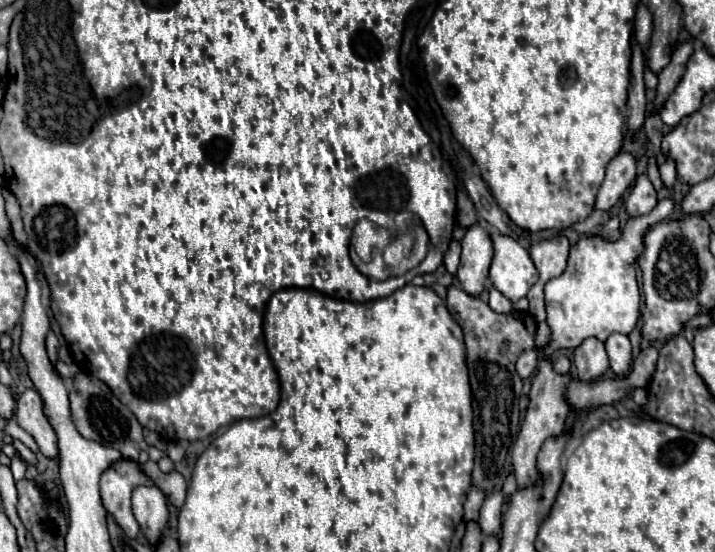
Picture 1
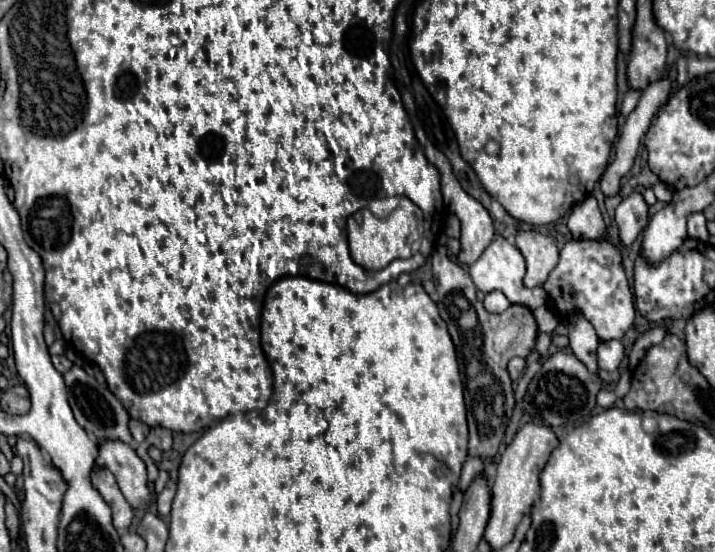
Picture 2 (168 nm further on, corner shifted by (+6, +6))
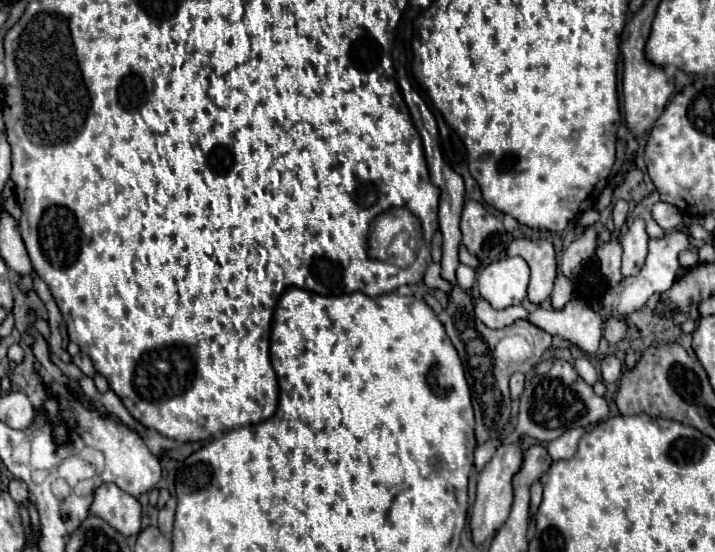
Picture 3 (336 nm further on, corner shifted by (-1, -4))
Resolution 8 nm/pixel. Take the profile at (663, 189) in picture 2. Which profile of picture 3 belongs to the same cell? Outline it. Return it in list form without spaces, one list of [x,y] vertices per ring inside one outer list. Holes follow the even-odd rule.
[[[659,201],[659,203],[655,203],[655,207],[653,207],[653,219],[655,219],[665,231],[669,231],[669,229],[675,229],[675,227],[681,227],[683,213],[681,213],[675,205]]]

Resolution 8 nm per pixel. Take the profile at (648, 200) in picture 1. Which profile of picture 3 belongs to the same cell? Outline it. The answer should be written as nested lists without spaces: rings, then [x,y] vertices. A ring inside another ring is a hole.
[[[637,217],[633,221],[633,237],[623,237],[621,273],[625,277],[635,275],[639,271],[639,267],[643,267],[643,261],[647,257],[647,241],[649,241],[649,235],[645,231],[645,221],[641,217]]]

